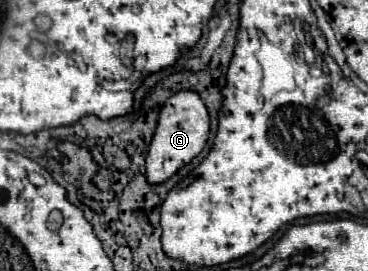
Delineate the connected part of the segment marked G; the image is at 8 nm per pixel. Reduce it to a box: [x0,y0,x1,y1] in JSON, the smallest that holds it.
[145,90,209,184]

